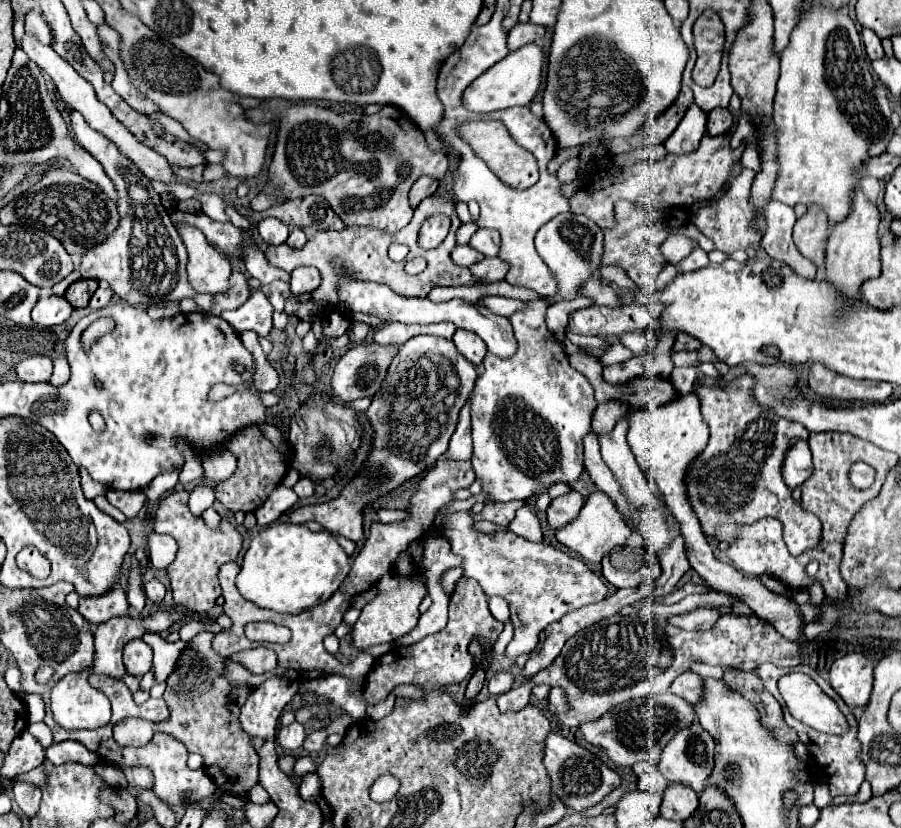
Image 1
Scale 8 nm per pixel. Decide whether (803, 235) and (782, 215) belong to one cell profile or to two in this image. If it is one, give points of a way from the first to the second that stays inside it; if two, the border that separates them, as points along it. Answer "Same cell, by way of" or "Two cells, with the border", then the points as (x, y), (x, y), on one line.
Two cells, with the border (797, 219), (796, 224), (793, 226), (794, 243), (796, 244), (798, 251), (806, 259), (809, 259), (819, 270)

